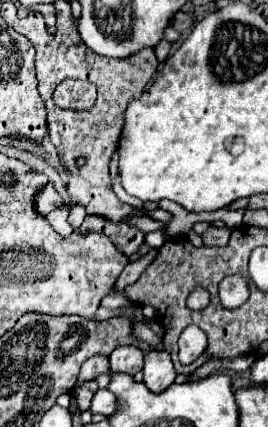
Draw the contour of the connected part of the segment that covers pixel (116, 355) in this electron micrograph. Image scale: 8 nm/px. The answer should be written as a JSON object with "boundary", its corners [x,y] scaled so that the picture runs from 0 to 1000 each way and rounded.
{"boundary":[[[451,808],[437,813],[414,831],[407,831],[407,845],[414,845],[414,869],[444,869],[444,874],[481,874],[481,878],[504,878],[511,869],[534,864],[534,822],[519,813],[496,813],[496,808]]]}

